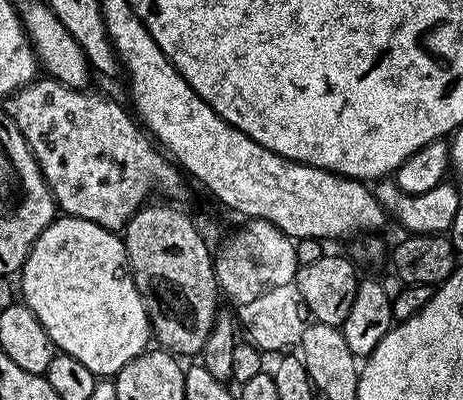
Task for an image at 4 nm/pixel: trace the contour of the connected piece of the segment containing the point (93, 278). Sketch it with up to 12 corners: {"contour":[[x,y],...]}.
{"contour":[[58,216],[20,300],[60,352],[112,378],[150,348],[124,240]]}

